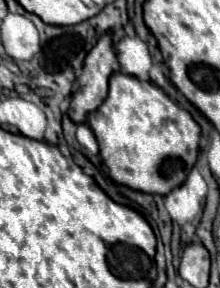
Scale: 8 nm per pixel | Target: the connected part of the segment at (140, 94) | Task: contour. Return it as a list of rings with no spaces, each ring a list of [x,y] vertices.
[[[114,72],[110,76],[110,92],[102,106],[88,114],[88,126],[96,134],[100,156],[108,166],[110,178],[116,184],[138,192],[166,196],[168,192],[172,192],[172,188],[178,188],[186,180],[186,174],[192,170],[198,156],[200,126],[196,124],[196,120],[178,104],[174,104],[162,88],[154,86],[152,82],[136,80],[136,76],[124,76],[122,72]]]

